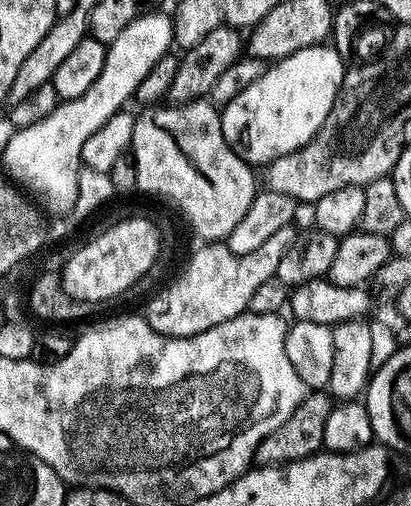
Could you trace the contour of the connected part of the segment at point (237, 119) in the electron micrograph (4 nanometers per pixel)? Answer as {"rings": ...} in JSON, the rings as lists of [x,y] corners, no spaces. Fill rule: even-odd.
{"rings":[[[327,44],[311,45],[269,64],[268,70],[254,79],[246,91],[223,106],[220,122],[226,143],[253,167],[266,167],[274,159],[298,151],[314,139],[326,115],[330,115],[345,72],[345,58]]]}

